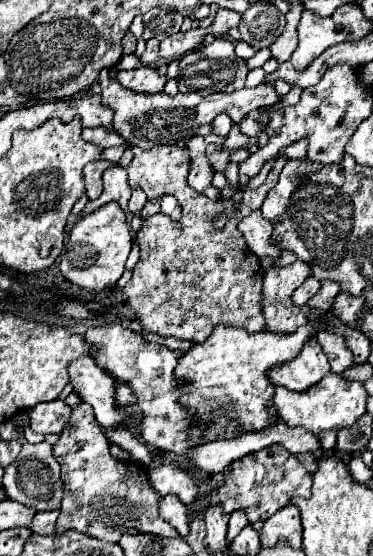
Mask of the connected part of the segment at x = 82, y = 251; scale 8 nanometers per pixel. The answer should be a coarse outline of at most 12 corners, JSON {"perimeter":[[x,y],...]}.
{"perimeter":[[107,203],[69,231],[59,269],[89,291],[123,275],[133,231]]}

